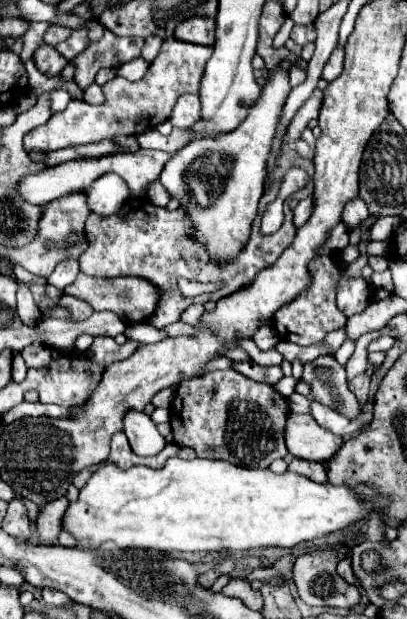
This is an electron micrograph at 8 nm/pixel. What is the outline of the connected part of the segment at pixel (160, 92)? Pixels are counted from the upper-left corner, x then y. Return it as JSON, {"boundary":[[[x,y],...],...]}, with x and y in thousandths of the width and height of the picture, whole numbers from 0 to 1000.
{"boundary":[[[413,61],[398,71],[393,87],[369,103],[369,113],[344,132],[319,132],[300,123],[275,126],[251,139],[256,165],[251,168],[216,168],[206,162],[172,162],[152,181],[123,187],[108,204],[93,204],[59,216],[59,242],[64,246],[113,246],[113,239],[167,239],[197,233],[226,233],[256,223],[285,220],[319,220],[329,213],[349,216],[373,210],[373,197],[398,200],[428,178],[432,162],[447,152],[486,152],[491,129],[501,123],[506,100],[521,94],[521,74],[462,71],[432,61]]]}

